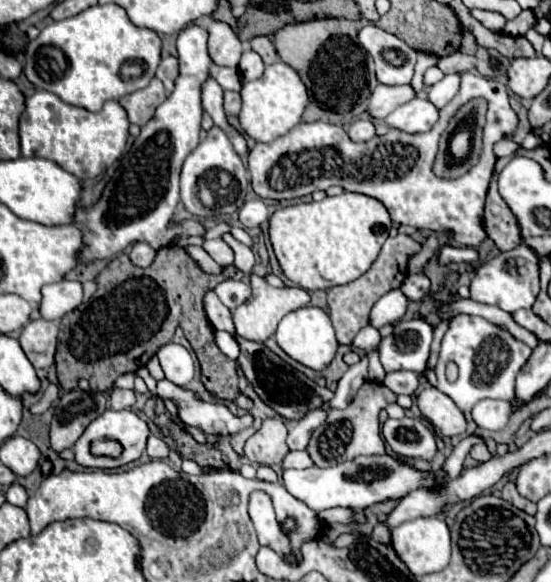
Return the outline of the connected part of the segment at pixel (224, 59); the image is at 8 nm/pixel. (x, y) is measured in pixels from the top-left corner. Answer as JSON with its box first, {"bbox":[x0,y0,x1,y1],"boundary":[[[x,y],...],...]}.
{"bbox":[207,21,241,67],"boundary":[[[211,21],[207,31],[209,31],[209,55],[213,63],[223,67],[237,67],[241,57],[241,41],[237,33],[223,21]]]}

